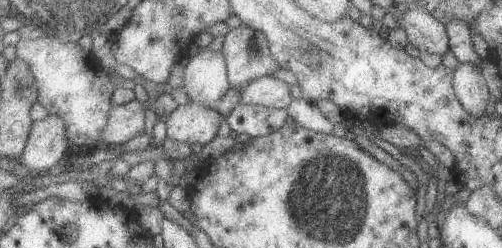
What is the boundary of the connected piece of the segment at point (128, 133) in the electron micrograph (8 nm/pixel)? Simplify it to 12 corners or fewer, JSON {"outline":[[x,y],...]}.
{"outline":[[145,105],[111,106],[100,143],[111,148],[144,132]]}

